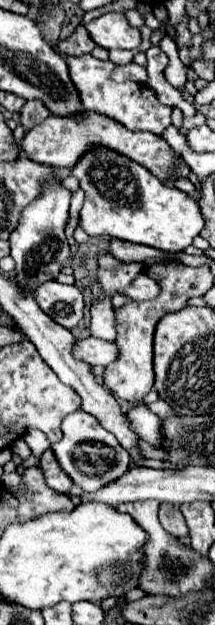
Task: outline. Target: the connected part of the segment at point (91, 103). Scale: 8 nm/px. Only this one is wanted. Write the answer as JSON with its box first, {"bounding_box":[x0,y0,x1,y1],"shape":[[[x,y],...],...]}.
{"bounding_box":[67,55,173,135],"shape":[[[81,55],[81,57],[69,57],[67,67],[69,67],[69,77],[71,77],[73,85],[77,87],[79,99],[85,109],[107,115],[107,117],[123,123],[131,131],[151,131],[151,133],[159,135],[165,127],[171,125],[173,109],[161,105],[147,85],[133,83],[133,81],[113,83],[109,79],[111,71],[115,69],[115,65],[111,61],[101,61],[101,59],[95,59],[93,55]]]}

